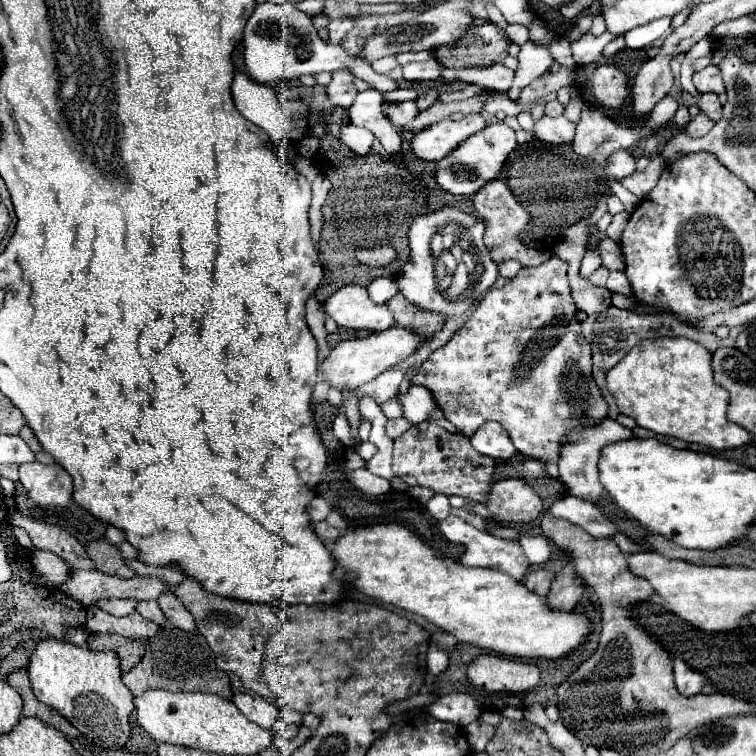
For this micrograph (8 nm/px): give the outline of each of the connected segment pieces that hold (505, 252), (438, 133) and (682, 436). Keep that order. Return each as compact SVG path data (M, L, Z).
M493 180L489 184L485 184L475 196L473 196L473 204L477 214L483 218L485 222L485 244L491 248L491 256L495 262L503 262L509 258L515 258L521 262L521 266L539 266L543 264L551 253L548 250L537 250L523 244L519 234L521 230L527 226L529 214L527 210L515 200L515 196L511 194L511 190L507 188L505 182L501 180Z
M467 114L467 118L459 122L453 122L451 118L443 118L413 136L411 140L413 154L421 160L437 162L443 156L447 156L451 150L455 150L459 142L463 142L477 130L483 130L483 126L487 124L481 114Z
M657 338L639 342L615 368L607 372L609 392L615 396L619 410L631 416L639 426L653 430L655 434L673 436L685 442L697 442L715 450L731 450L753 442L753 434L727 420L729 392L715 384L711 368L711 352L705 346L687 338Z

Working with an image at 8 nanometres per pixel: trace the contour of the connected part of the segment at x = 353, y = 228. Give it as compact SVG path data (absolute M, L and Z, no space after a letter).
M325 134L319 138L319 152L315 156L315 162L317 162L317 168L331 182L331 188L329 188L329 194L325 200L325 212L323 212L325 226L323 226L323 250L321 250L321 256L327 264L329 274L331 274L331 282L315 292L315 298L323 304L331 294L335 294L335 290L339 290L345 284L369 286L377 276L387 276L387 274L395 272L395 268L373 270L369 266L363 266L355 256L357 248L373 248L373 246L391 244L397 250L395 266L399 268L401 264L405 264L409 258L409 242L407 242L407 228L411 226L409 222L415 218L415 214L421 216L421 214L429 212L429 208L427 208L425 186L417 178L413 178L413 174L405 166L401 166L401 164L397 166L393 162L393 158L381 160L381 156L375 150L371 150L365 156L359 156L353 150L347 150L347 146L339 144L331 134Z

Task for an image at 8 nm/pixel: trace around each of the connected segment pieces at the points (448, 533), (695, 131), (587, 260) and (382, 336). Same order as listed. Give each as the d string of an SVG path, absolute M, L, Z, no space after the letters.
M447 516L445 520L439 522L439 528L441 528L441 534L453 542L453 544L461 544L465 548L463 556L459 558L459 562L463 566L481 566L481 568L495 568L495 570L501 570L517 580L521 580L529 568L529 560L527 556L523 554L523 548L517 540L505 540L505 538L497 538L497 536L491 536L483 530L477 530L473 528L471 524L467 524L465 520L457 518L457 516Z
M703 112L697 114L689 124L687 124L687 130L689 130L689 136L705 136L711 128L713 128L715 122L711 122Z
M587 252L585 258L583 258L583 264L581 264L581 270L579 270L581 278L589 278L599 266L601 266L599 254L597 254L597 252Z
M387 328L383 332L373 332L365 338L353 338L353 340L345 340L339 342L329 358L323 362L323 378L331 382L333 388L341 390L345 386L357 390L359 386L371 382L373 378L377 378L381 372L391 370L395 364L403 362L405 358L409 358L413 352L417 352L429 338L423 338L419 334L415 334L413 330L405 330L405 328Z

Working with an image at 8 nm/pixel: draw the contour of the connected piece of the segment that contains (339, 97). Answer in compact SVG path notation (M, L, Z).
M351 70L333 72L333 80L327 86L327 96L335 108L347 110L357 96L357 90L353 86L353 72Z

